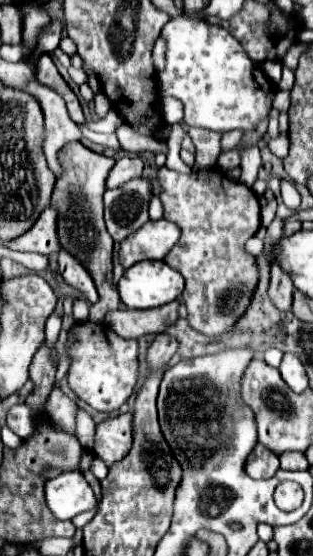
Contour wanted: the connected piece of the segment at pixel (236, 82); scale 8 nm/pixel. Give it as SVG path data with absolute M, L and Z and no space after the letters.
M190 17L170 19L162 29L162 37L166 41L166 69L158 75L160 95L176 97L184 103L186 125L204 127L220 133L232 129L244 129L244 141L256 143L258 135L254 133L254 127L270 109L268 95L274 93L274 85L260 71L260 67L254 65L254 61L246 55L242 45L224 27L208 23L204 19L190 19Z

